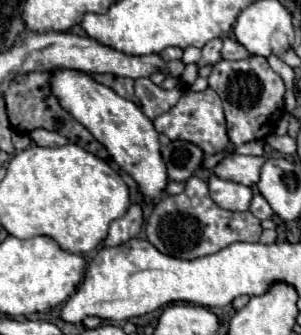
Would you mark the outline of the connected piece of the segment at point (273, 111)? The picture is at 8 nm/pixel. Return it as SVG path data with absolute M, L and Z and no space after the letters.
M249 56L245 60L219 60L213 66L209 76L209 86L221 96L225 118L227 118L227 134L233 146L241 146L251 140L263 140L275 132L277 122L281 120L285 84L279 74L275 74L263 56Z

